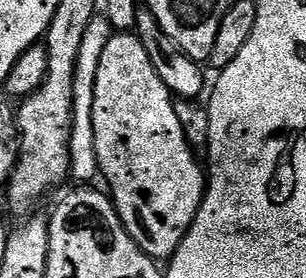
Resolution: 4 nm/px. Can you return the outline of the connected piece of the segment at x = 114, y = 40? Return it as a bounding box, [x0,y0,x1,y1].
[93,32,205,260]

